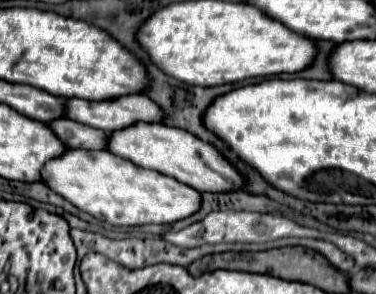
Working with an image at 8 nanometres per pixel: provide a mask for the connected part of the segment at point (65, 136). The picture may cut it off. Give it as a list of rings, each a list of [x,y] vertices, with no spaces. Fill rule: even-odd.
[[[59,118],[49,122],[49,128],[67,148],[85,148],[85,150],[103,150],[105,148],[105,132],[79,124],[69,118]]]

